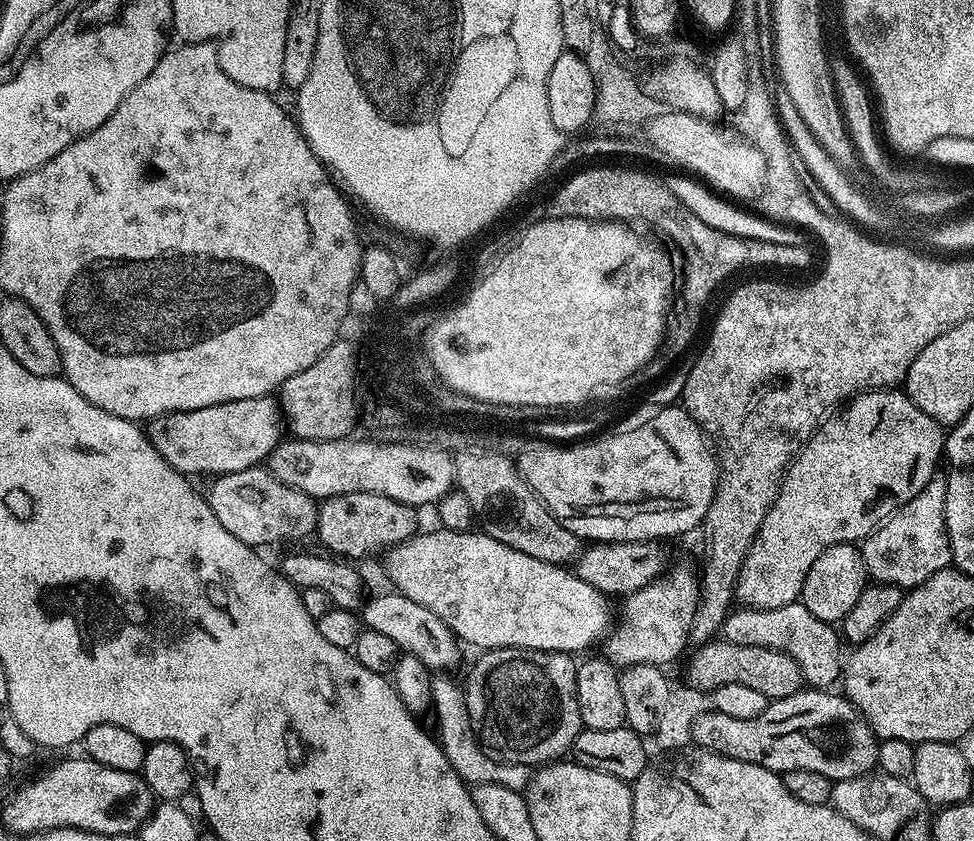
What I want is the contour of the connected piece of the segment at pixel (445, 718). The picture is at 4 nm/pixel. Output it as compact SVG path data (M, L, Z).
M433 679L431 711L436 712L436 728L440 731L439 746L446 754L450 766L454 766L454 770L463 778L465 784L469 786L497 784L523 793L524 789L528 787L528 781L532 779L533 769L526 764L503 763L480 747L480 742L472 729L464 688L461 685L456 685L452 680Z

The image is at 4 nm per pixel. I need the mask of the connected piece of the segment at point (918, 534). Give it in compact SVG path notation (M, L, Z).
M937 474L921 492L914 494L910 502L896 509L893 516L888 516L868 536L865 536L859 545L860 556L864 560L864 571L873 581L882 584L897 584L901 590L917 588L926 578L938 574L938 570L949 567L952 564L952 551L950 550L950 538L944 521L944 507L946 506L945 477Z

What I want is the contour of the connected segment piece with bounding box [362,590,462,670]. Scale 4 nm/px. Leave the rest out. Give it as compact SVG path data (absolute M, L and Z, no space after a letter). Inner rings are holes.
M389 591L389 596L376 596L367 601L362 608L362 624L364 628L378 630L386 634L407 655L421 659L431 670L452 668L460 660L461 641L455 634L426 606L418 606L418 602L410 602L398 591Z

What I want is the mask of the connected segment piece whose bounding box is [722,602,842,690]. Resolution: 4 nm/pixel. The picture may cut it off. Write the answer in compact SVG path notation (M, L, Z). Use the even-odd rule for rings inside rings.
M802 603L778 606L774 610L737 607L725 618L722 636L723 639L738 646L766 646L784 652L790 658L794 658L794 662L798 664L800 672L804 675L805 685L813 689L831 689L832 683L835 680L837 683L841 679L841 633L825 620L814 618L814 614L810 614L810 610L806 610L806 606Z

